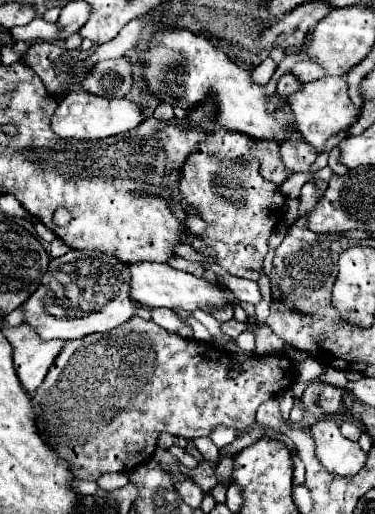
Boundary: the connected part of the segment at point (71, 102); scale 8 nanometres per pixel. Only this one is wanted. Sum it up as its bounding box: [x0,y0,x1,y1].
[51,91,143,141]

